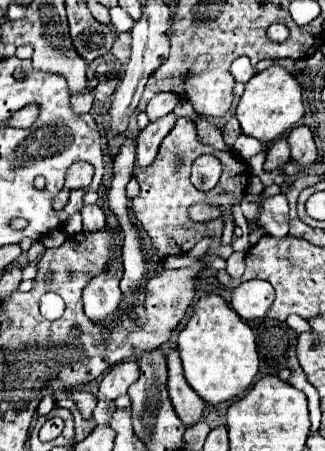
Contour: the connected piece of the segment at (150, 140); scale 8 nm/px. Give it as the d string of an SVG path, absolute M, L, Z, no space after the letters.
M167 114L163 118L147 124L147 128L139 132L139 138L137 138L137 160L135 160L137 168L151 166L151 162L157 158L157 152L159 152L159 146L163 142L163 138L175 126L175 120L177 120L175 114Z

